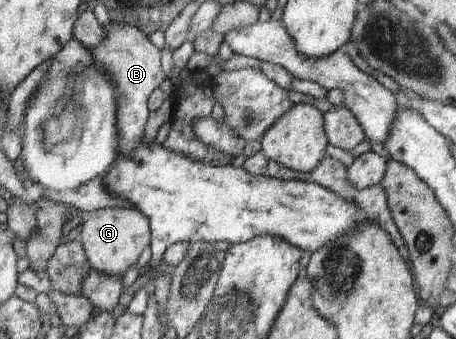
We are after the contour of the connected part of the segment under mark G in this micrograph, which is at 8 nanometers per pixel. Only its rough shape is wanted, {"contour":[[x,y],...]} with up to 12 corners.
{"contour":[[139,209],[86,215],[77,238],[93,269],[126,279],[150,245]]}

